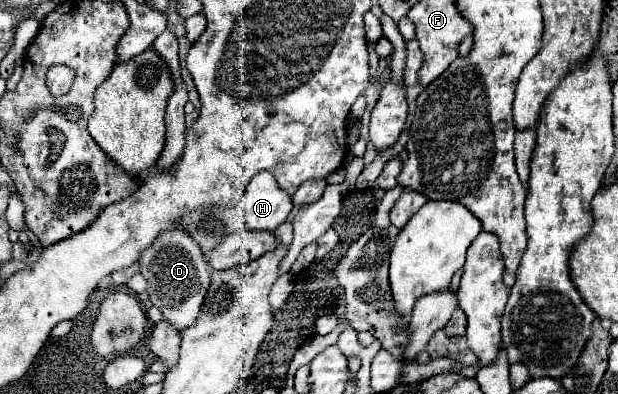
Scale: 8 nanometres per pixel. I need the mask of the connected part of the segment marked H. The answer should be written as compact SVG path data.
M261 172L251 180L245 196L235 206L235 212L232 215L230 212L229 218L225 217L225 212L221 212L221 218L227 228L273 232L287 220L291 208L291 198L281 188L277 188L273 176L269 172Z

